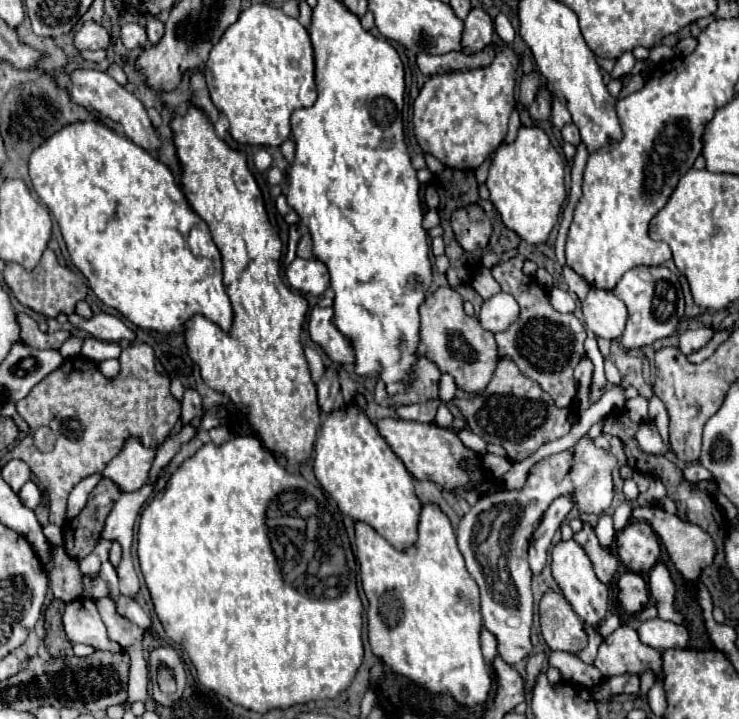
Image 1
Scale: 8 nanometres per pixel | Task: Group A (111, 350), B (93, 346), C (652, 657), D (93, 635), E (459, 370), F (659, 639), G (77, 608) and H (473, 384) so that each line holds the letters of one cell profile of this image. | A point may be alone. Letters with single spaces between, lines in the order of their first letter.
A B
C
D G
E H
F

